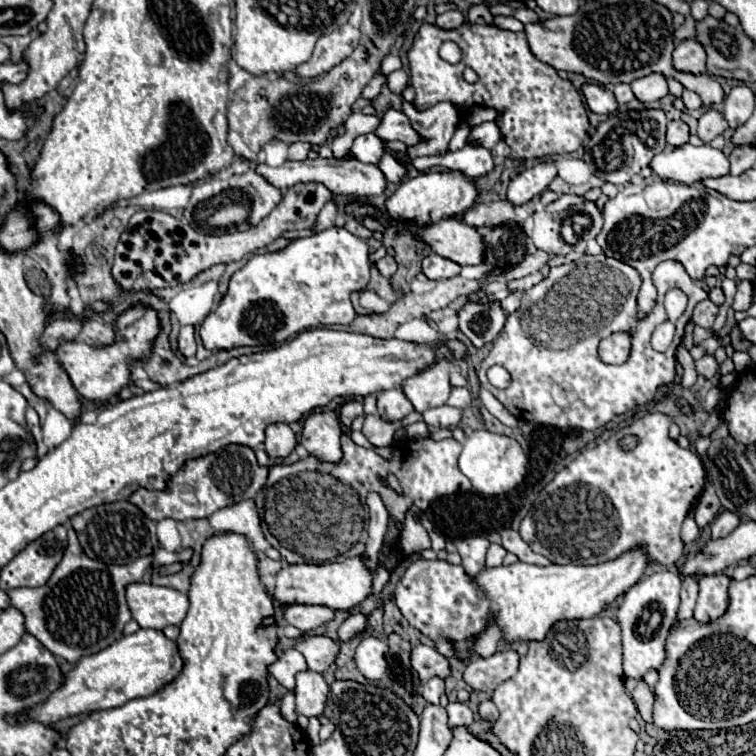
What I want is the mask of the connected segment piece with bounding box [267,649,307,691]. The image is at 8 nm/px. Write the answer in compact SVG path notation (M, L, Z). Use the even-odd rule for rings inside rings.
M287 649L285 653L281 653L277 657L275 663L271 663L267 667L267 671L283 685L287 687L289 691L293 691L295 687L295 673L297 671L305 671L307 669L307 663L305 663L305 657L295 651L295 649Z

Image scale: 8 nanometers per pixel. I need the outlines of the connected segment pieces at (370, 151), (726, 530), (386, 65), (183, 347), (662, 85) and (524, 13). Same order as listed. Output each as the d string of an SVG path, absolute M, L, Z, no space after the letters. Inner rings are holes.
M373 133L359 135L351 145L351 153L361 163L379 163L383 155L383 141L377 139L377 135Z
M721 511L715 521L711 523L711 537L713 539L719 539L719 537L725 537L729 535L733 529L737 529L741 525L741 517L733 511Z
M395 53L387 55L387 57L383 59L383 63L381 63L381 75L389 75L389 73L393 73L393 71L397 71L397 69L401 69L401 59L399 59Z
M191 325L181 327L179 337L177 337L177 345L183 357L193 357L195 355L195 331Z
M647 75L645 79L635 79L631 83L631 89L635 93L635 97L641 103L653 103L663 99L669 91L667 91L667 81L663 75Z
M519 7L519 9L515 9L515 13L513 13L513 17L515 19L519 19L521 23L537 23L539 21L539 17L537 17L537 13L535 11L531 11L531 9L527 9L527 7Z

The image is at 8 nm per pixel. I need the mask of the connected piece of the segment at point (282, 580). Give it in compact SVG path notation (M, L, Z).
M361 557L325 565L287 565L277 573L277 585L273 591L275 615L265 617L261 625L283 625L281 607L285 605L325 605L335 611L351 609L371 593L371 575L373 573L363 565Z

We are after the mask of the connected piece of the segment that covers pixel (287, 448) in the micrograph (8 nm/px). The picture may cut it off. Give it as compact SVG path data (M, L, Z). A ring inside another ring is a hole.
M275 423L275 425L269 425L265 429L265 449L267 449L267 455L271 459L277 459L277 457L289 457L291 451L295 449L297 445L297 437L295 433L289 429L289 425L285 423Z

